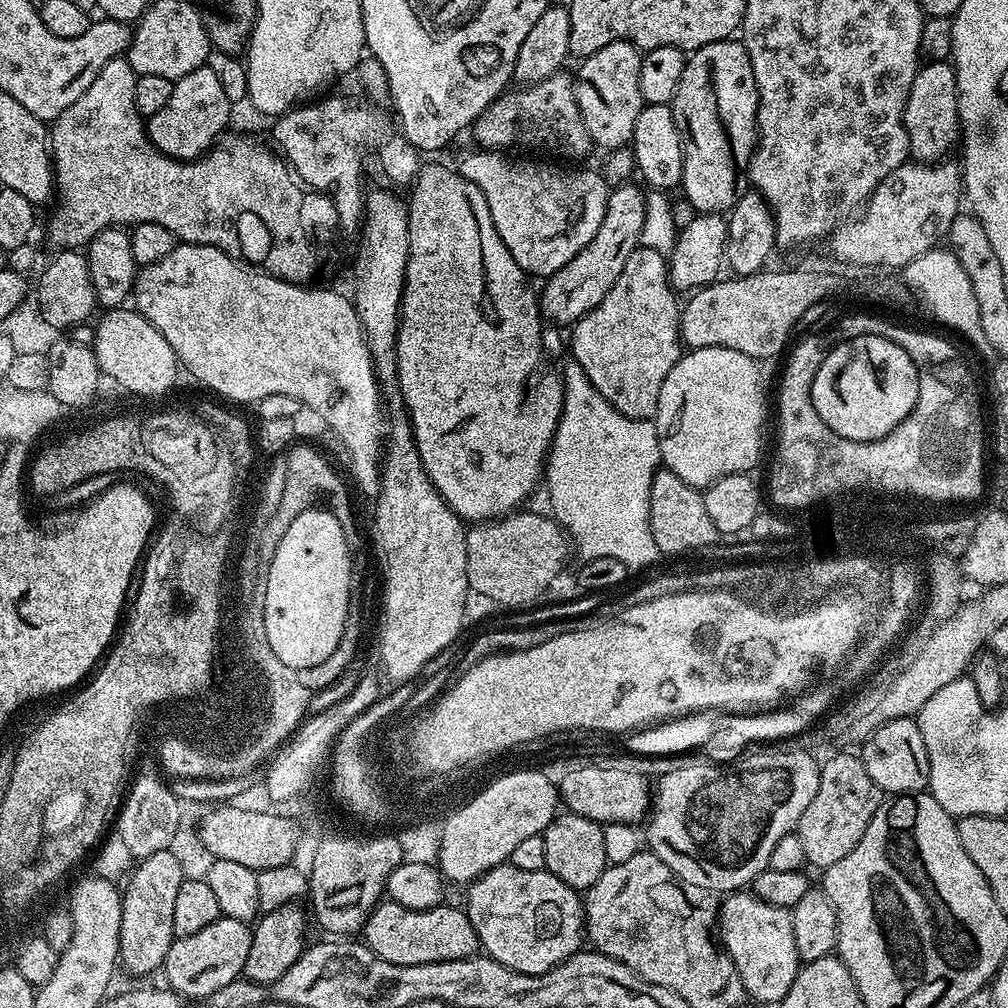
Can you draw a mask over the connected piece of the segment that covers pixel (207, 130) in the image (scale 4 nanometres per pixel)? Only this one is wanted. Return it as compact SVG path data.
M210 66L190 70L175 81L170 98L158 114L147 117L146 127L150 142L162 154L175 160L199 160L208 149L225 135L224 127L234 112L234 105L228 101L218 74Z

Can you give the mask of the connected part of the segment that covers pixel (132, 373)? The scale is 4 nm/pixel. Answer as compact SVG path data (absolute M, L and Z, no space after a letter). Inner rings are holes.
M128 306L105 311L94 328L92 349L101 373L136 397L162 398L178 380L180 368L173 348L140 312Z

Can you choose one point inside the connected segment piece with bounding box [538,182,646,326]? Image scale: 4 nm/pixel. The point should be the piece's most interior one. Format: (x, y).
(570, 293)

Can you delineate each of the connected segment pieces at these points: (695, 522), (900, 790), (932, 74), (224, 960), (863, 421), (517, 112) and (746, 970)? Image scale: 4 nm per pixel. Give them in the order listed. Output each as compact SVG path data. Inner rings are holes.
M665 467L656 471L650 486L650 530L658 550L665 557L696 552L699 548L710 547L718 540L714 522L710 522L710 514L706 510L703 491L682 482L678 474Z
M899 716L897 720L887 720L863 741L862 759L866 774L884 794L907 794L923 792L928 786L930 758L926 754L926 742L922 742L922 730L915 719Z
M925 63L917 71L906 102L904 125L908 135L908 151L917 161L939 162L951 153L948 151L955 144L957 147L962 129L956 105L956 70L951 63Z
M221 916L220 919L210 922L210 926L206 926L203 930L198 930L198 934L175 937L162 965L165 980L163 980L163 983L171 991L177 992L182 998L188 999L189 996L192 1000L207 1001L218 990L222 990L222 986L226 986L226 982L241 979L246 966L246 958L250 958L252 934L253 929L245 921L230 918L229 916Z
M859 336L833 344L832 349L824 355L818 374L814 374L812 383L812 401L818 418L830 426L834 434L847 440L878 440L896 430L911 413L918 398L921 369L916 368L910 354L902 350L890 338L881 336Z
M558 71L538 84L516 90L520 92L501 94L476 119L474 133L476 132L476 140L480 143L477 145L484 150L529 148L532 152L545 152L548 155L545 157L555 158L557 161L580 160L588 151L593 151L592 139L586 130L586 122L582 122L582 114L576 101L573 77L564 75L563 71Z
M748 890L734 891L723 900L718 908L718 936L742 978L745 993L760 1004L779 1005L802 967L798 946L794 946L791 911L762 902Z

